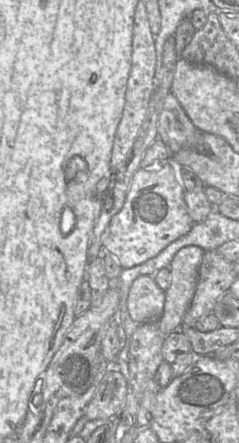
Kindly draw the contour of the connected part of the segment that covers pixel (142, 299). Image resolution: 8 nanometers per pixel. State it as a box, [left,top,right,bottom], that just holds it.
[128,276,165,324]

